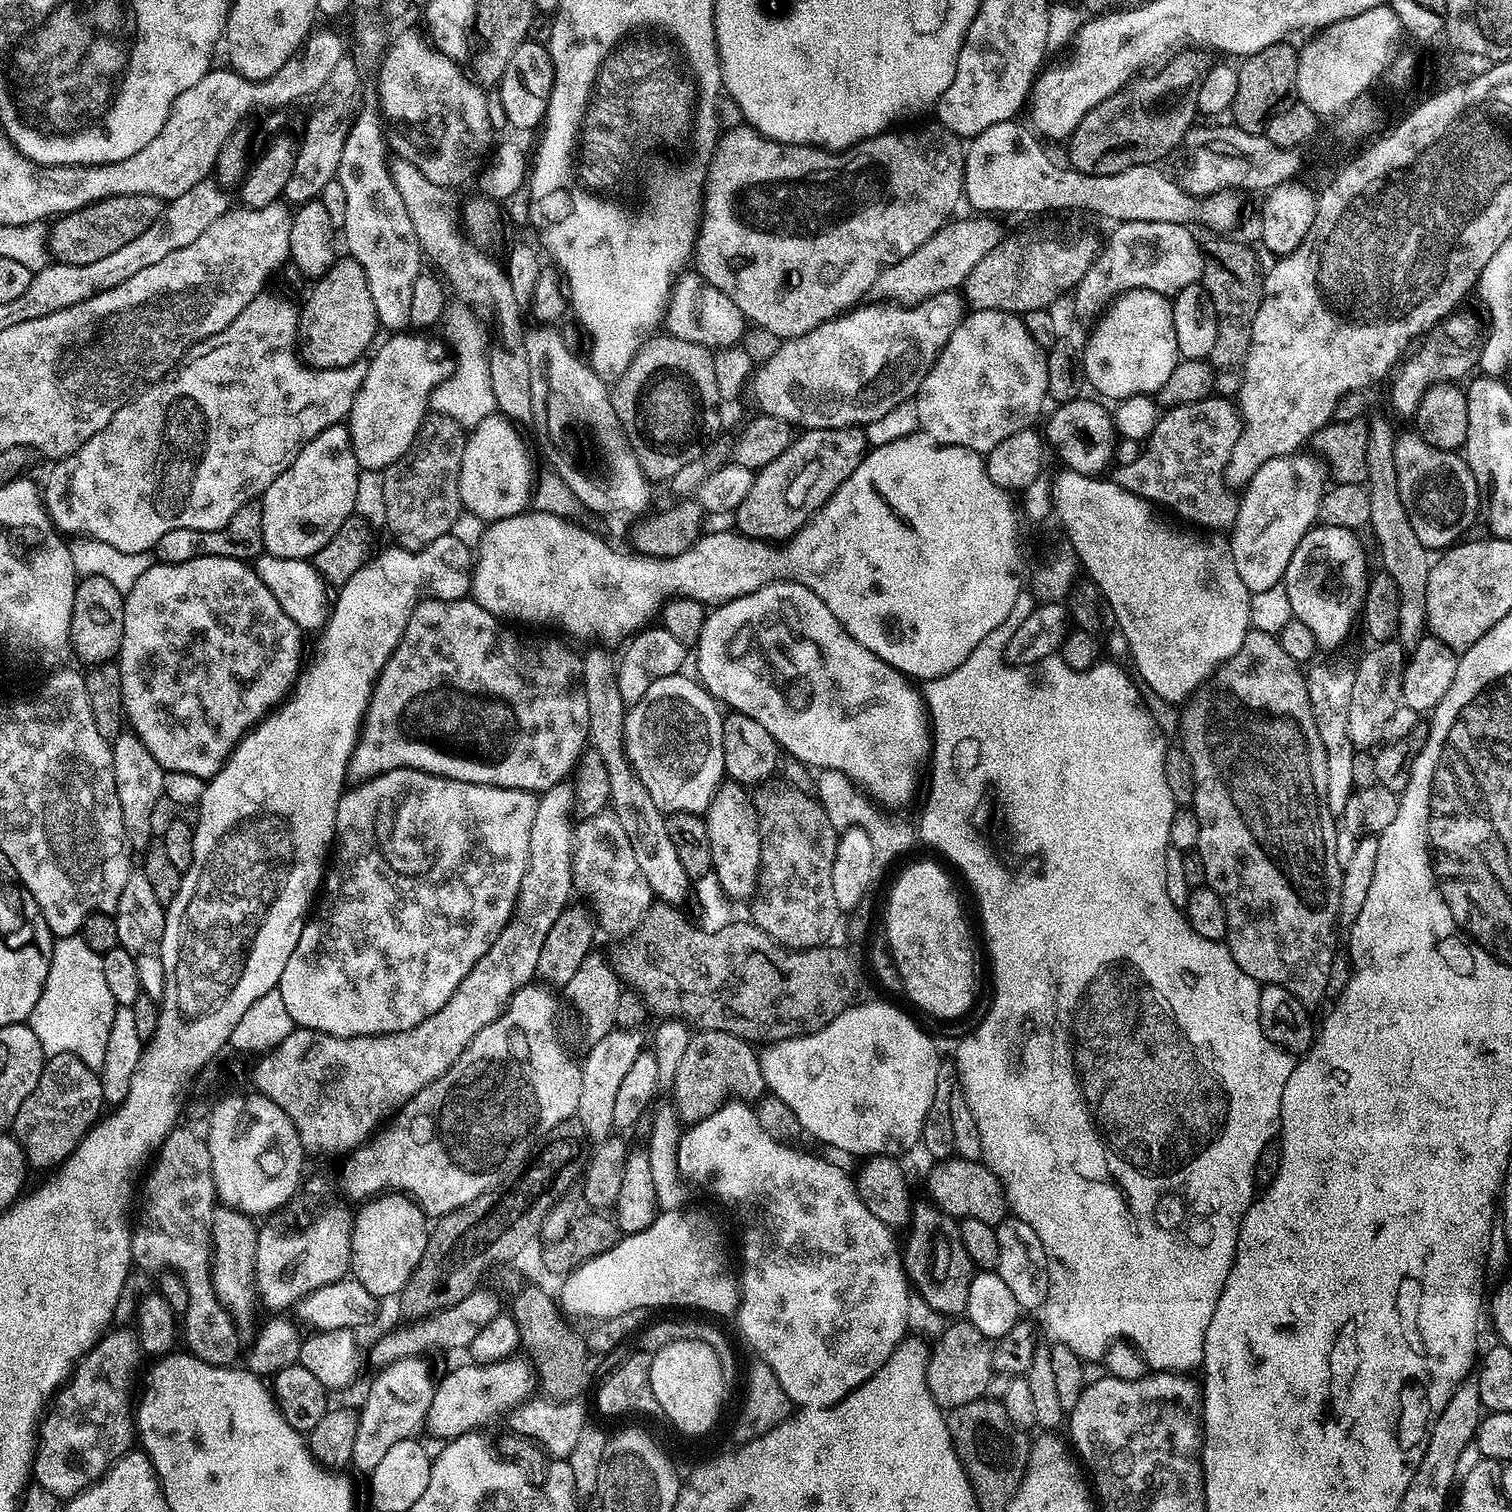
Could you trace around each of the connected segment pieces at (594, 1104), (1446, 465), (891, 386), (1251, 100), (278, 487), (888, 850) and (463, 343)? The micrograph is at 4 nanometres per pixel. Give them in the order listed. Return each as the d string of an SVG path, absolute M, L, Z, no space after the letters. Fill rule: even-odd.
M615 1028L605 1037L593 1041L586 1058L583 1057L581 1063L582 1097L579 1098L579 1104L576 1107L576 1118L594 1140L593 1143L599 1144L613 1135L614 1096L618 1094L619 1085L623 1078L626 1078L631 1063L643 1051L646 1042L645 1037L643 1040L642 1037L634 1035L638 1034L631 1029Z
M1419 434L1397 439L1395 441L1395 456L1397 488L1408 511L1410 526L1414 526L1414 534L1418 534L1418 542L1422 542L1422 546L1429 550L1451 548L1465 535L1463 532L1476 520L1476 511L1479 513L1482 508L1479 486L1475 482L1474 474L1471 473L1471 468L1465 457L1459 451L1447 452L1430 446Z
M956 290L934 294L922 302L907 306L895 302L880 302L884 304L868 303L861 303L859 306L835 316L833 320L822 322L822 326L818 326L806 334L795 336L792 340L783 341L783 344L774 353L774 358L770 358L768 363L755 369L754 384L756 382L756 392L760 395L763 415L782 418L787 424L793 426L801 424L799 427L804 430L809 428L860 428L863 425L874 422L878 418L882 418L882 414L890 414L890 410L894 410L894 406L907 404L915 397L916 392L922 386L922 378L926 378L926 374L934 366L938 354L946 346L950 334L954 334L954 330L966 315L965 301L962 299L961 293Z
M1288 42L1274 46L1266 46L1266 50L1258 50L1258 54L1245 56L1239 61L1238 94L1234 94L1234 102L1230 109L1235 127L1244 132L1267 133L1270 118L1274 114L1282 114L1291 104L1297 103L1296 83L1298 82L1297 49L1291 48Z
M343 423L334 424L326 430L322 430L322 432L315 436L314 439L310 442L306 442L302 446L298 458L294 458L294 462L290 462L290 466L286 470L282 470L282 474L278 474L278 478L274 478L274 482L270 482L270 486L264 491L263 496L259 497L260 505L262 506L262 542L264 543L264 552L270 555L277 555L278 558L300 560L308 560L309 558L312 558L315 553L326 544L326 542L330 541L330 538L334 537L338 528L342 526L342 522L345 522L348 518L354 515L360 471L361 466L358 462L358 458L354 454L351 434Z
M821 769L817 773L815 797L820 801L830 824L837 830L851 827L865 827L870 834L874 860L878 866L890 863L916 843L916 828L904 818L892 814L880 814L879 807L851 780L840 771Z
M460 310L452 320L448 332L452 335L452 348L456 351L456 360L452 375L439 384L428 399L428 407L435 415L454 418L465 430L471 430L482 422L482 418L497 411L494 402L494 386L490 386L490 340L479 320L467 310Z

